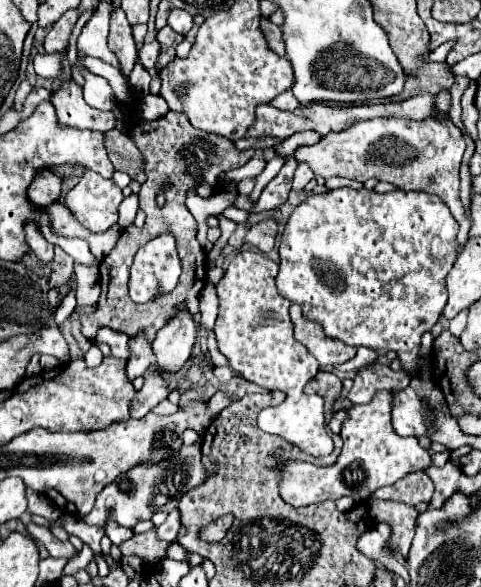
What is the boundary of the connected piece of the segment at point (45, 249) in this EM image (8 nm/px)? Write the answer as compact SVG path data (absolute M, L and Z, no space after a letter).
M28 223L28 225L26 225L26 239L28 239L28 245L30 245L32 253L34 253L42 263L52 261L52 257L54 257L54 245L50 245L50 243L38 233L38 227L36 227L34 223Z

